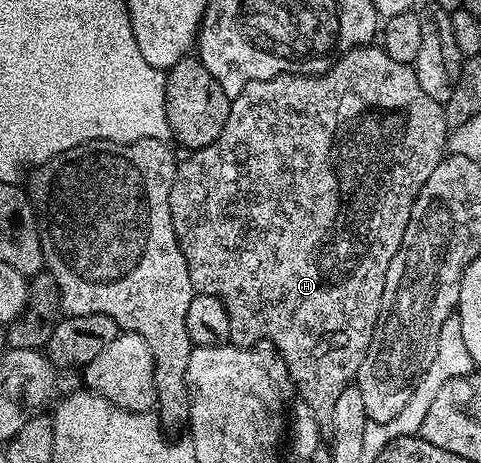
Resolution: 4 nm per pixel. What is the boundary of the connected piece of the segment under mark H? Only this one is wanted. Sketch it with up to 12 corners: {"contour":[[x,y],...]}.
{"contour":[[376,44],[176,167],[193,291],[332,432],[449,145]]}

